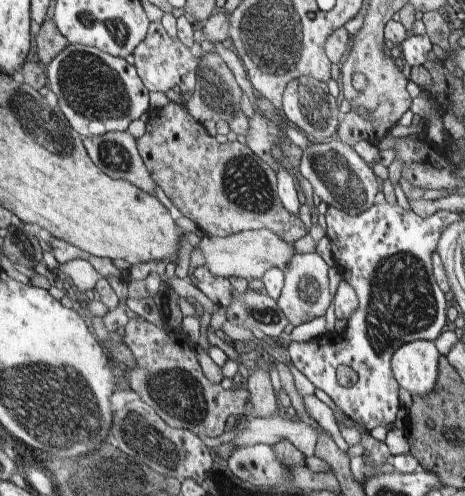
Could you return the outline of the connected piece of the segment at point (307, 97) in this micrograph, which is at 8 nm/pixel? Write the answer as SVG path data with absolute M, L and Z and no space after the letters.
M300 76L288 82L282 94L282 117L296 124L318 147L324 143L322 130L331 115L326 111L328 94L326 82L310 76Z

